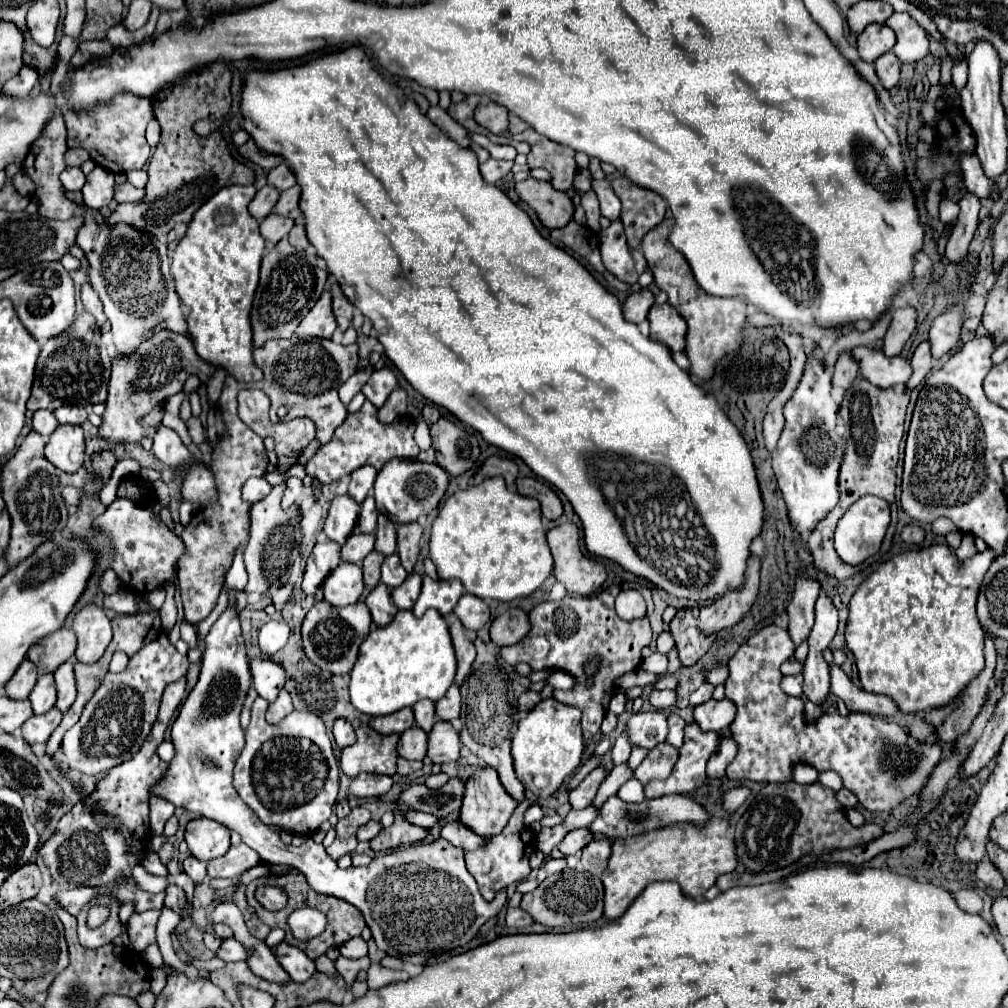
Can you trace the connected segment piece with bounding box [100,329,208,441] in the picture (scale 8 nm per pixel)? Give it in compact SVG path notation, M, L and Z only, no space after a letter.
M160 329L154 333L154 339L144 341L130 357L114 355L100 435L110 441L140 441L142 437L152 437L154 427L144 429L140 427L138 419L150 413L154 405L160 405L164 397L182 391L184 381L190 375L198 375L202 381L206 381L206 369L208 365L198 357L190 339L180 333L172 333L170 329Z

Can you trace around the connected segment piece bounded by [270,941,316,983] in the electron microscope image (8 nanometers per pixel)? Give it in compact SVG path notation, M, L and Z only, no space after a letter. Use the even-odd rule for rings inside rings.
M286 941L270 947L272 949L272 955L278 959L278 963L282 965L282 969L290 975L292 981L296 983L304 983L312 977L312 973L316 971L314 967L314 961L308 959L308 955L298 949L298 947L292 947L288 945Z

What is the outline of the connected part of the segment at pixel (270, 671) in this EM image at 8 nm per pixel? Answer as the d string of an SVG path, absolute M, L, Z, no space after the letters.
M252 657L250 673L252 673L254 689L266 701L274 701L286 683L284 667L272 659L266 659L266 657Z

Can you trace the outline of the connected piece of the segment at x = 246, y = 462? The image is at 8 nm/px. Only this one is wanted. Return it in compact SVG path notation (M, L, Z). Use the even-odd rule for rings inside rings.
M226 379L222 395L218 399L218 409L228 427L228 433L224 435L222 441L228 443L230 451L212 453L212 461L210 461L210 471L214 475L218 497L214 503L208 503L202 511L198 511L182 533L186 553L178 563L180 565L178 583L180 583L182 603L184 603L184 615L186 615L186 621L190 623L202 621L214 609L222 583L224 583L224 575L228 573L232 565L234 553L240 545L246 545L248 535L250 535L252 503L244 501L242 485L250 477L264 477L266 467L268 467L268 453L266 453L263 439L240 421L236 407L238 407L236 399L228 399L228 379Z

